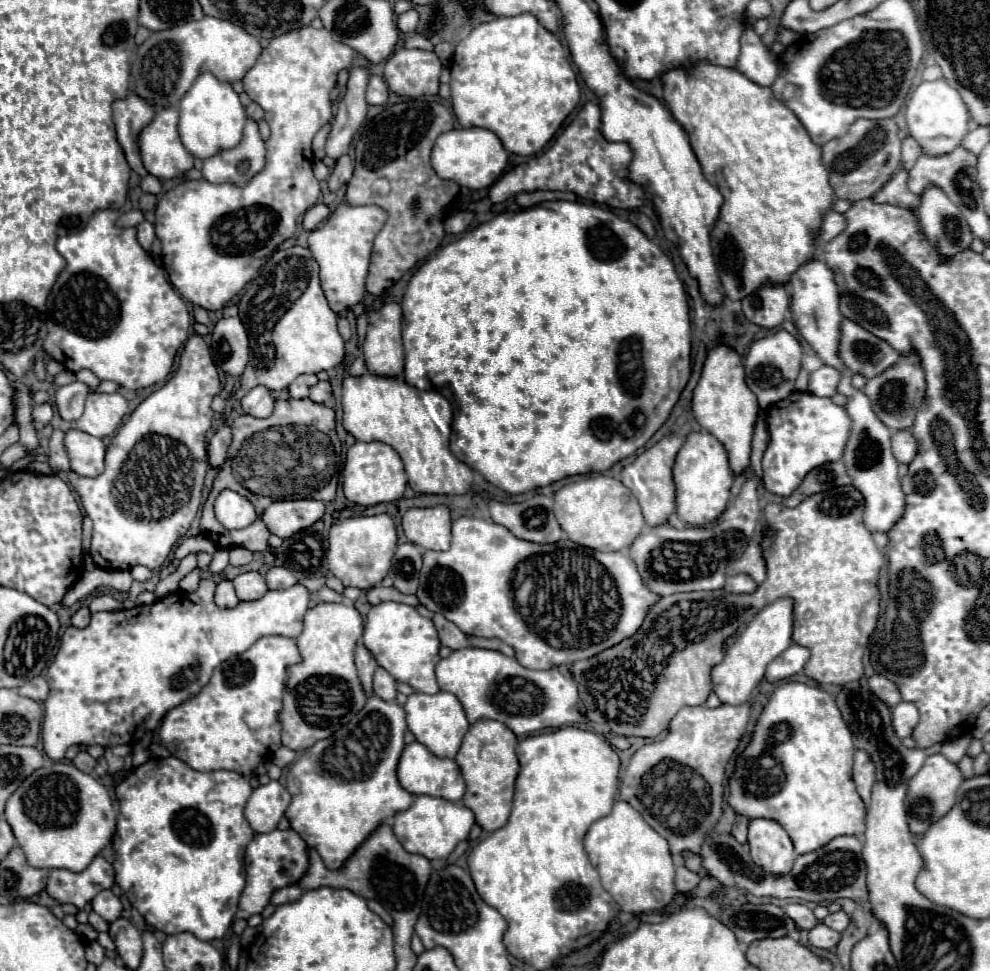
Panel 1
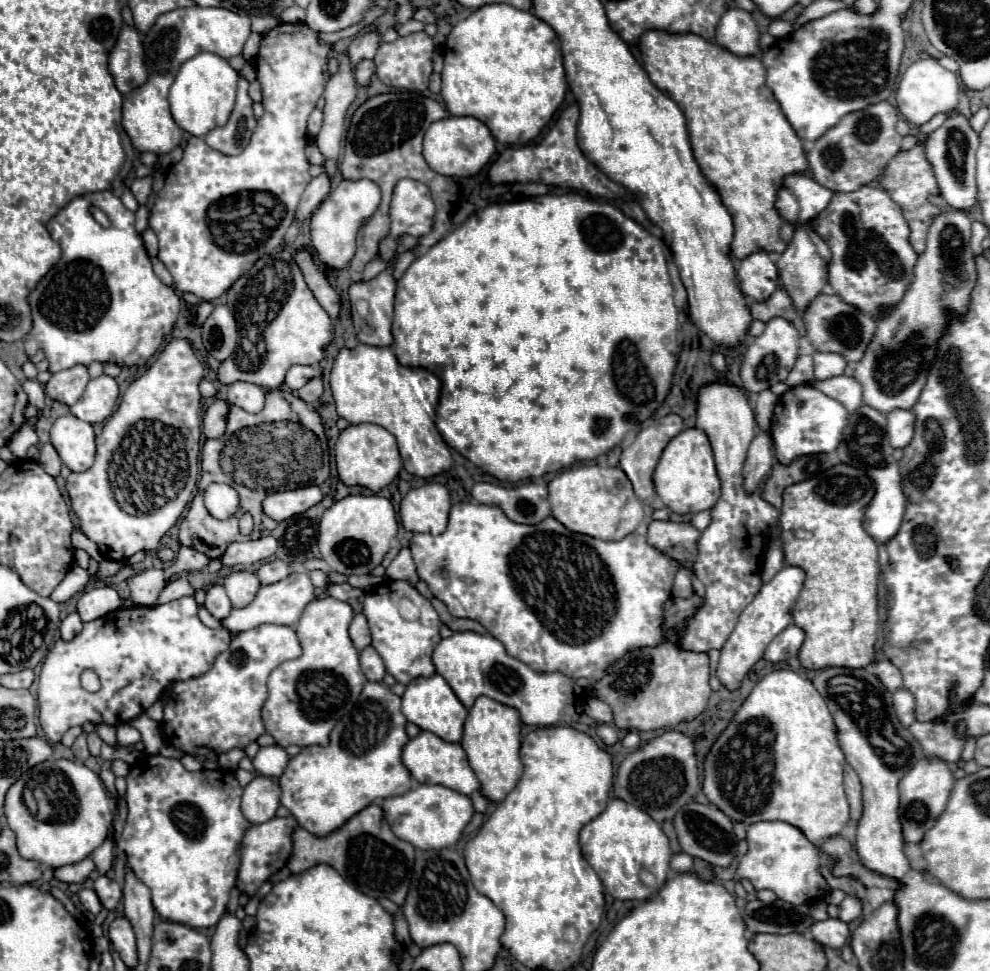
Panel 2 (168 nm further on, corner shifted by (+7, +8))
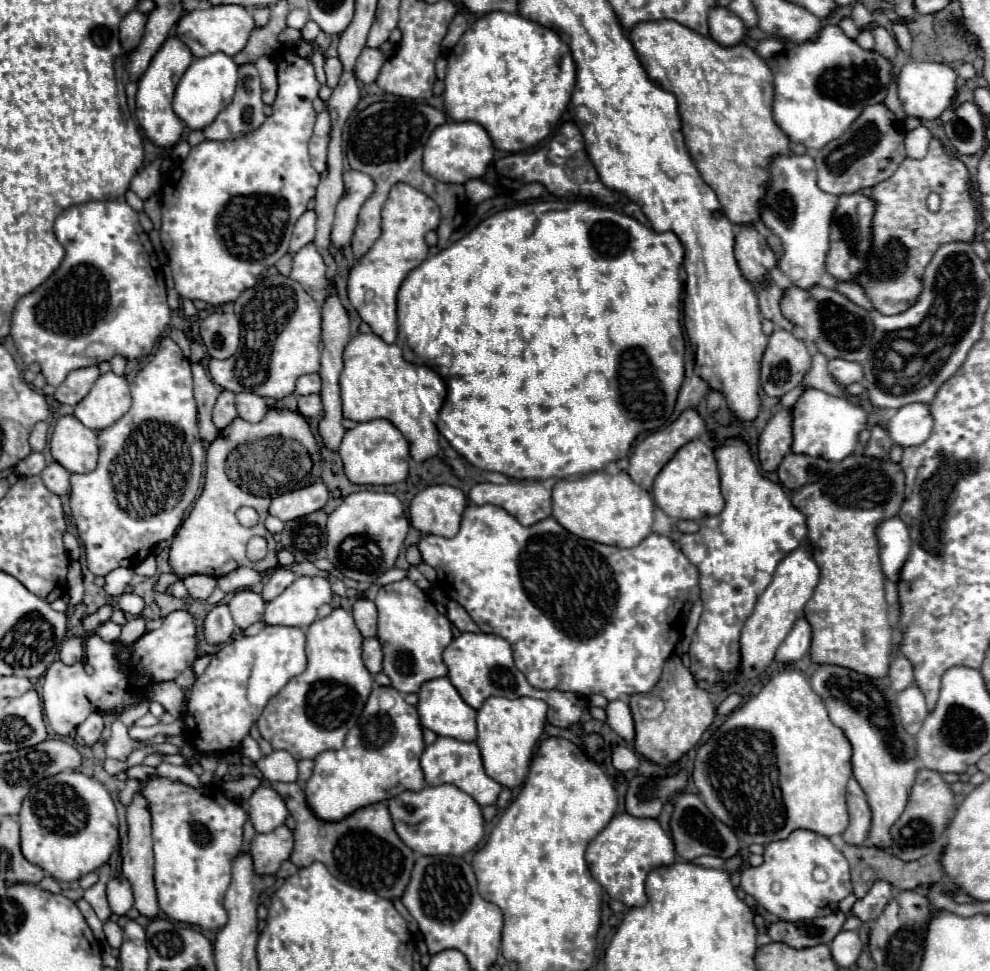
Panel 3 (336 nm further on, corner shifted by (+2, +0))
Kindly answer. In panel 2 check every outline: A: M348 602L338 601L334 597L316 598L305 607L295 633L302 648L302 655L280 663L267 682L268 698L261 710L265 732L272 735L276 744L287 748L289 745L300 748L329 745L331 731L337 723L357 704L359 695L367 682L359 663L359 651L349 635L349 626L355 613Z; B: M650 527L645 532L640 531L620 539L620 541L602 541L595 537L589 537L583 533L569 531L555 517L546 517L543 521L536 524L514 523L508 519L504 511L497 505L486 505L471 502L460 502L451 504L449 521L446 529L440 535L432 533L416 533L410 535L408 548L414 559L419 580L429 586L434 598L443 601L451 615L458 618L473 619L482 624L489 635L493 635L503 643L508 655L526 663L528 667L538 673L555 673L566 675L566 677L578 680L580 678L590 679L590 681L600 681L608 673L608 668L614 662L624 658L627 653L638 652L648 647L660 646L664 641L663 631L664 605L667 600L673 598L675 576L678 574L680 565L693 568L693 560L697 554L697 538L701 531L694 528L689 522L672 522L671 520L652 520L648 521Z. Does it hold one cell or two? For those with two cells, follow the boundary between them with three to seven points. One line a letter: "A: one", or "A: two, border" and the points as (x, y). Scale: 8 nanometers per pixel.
A: one
B: two, border (645, 531), (646, 538), (650, 543), (680, 564)

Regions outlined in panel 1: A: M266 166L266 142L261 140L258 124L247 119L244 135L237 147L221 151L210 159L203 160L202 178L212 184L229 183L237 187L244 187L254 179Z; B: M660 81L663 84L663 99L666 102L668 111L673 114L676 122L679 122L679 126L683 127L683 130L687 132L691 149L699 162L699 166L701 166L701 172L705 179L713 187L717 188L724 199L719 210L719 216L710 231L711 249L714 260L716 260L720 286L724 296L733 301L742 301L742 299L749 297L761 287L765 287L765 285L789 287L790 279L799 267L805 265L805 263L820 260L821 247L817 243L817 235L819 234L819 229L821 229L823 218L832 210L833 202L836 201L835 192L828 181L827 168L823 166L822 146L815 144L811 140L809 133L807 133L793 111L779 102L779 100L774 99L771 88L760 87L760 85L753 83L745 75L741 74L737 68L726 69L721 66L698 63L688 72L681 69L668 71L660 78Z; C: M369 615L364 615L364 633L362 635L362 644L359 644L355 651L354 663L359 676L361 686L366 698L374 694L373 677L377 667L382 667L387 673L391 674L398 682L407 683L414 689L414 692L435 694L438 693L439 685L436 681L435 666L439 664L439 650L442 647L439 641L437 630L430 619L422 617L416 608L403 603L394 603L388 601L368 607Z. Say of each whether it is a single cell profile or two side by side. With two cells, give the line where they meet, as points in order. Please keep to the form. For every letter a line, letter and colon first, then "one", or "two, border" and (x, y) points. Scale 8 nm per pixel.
A: one
B: one
C: two, border (362, 643), (371, 655), (378, 666)

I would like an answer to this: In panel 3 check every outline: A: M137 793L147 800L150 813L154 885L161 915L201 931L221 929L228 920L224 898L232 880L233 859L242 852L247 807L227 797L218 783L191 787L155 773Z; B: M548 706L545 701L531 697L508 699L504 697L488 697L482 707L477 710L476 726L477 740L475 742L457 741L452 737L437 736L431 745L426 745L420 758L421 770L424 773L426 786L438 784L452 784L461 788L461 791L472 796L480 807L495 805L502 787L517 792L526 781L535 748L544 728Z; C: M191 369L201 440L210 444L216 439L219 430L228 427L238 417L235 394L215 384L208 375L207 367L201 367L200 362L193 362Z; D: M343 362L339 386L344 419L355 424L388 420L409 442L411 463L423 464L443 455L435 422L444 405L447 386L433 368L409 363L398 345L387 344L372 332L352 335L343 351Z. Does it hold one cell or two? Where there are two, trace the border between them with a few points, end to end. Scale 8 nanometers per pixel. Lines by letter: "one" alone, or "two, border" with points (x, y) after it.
A: one
B: two, border (474, 742), (479, 749), (484, 772), (502, 786)
C: two, border (224, 390), (216, 398), (211, 411), (211, 421), (219, 429)
D: one

